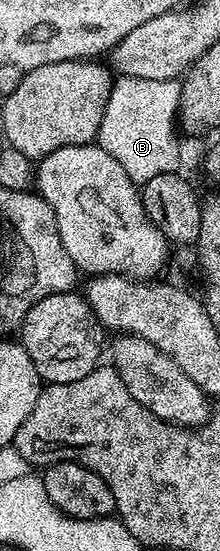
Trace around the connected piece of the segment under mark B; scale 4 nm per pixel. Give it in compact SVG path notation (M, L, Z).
M136 77L114 78L109 95L109 103L105 107L105 115L101 119L97 144L121 167L125 167L125 175L138 186L143 186L149 179L157 175L174 173L179 166L179 141L175 138L177 133L177 114L179 112L179 100L183 82L179 79L137 79Z

